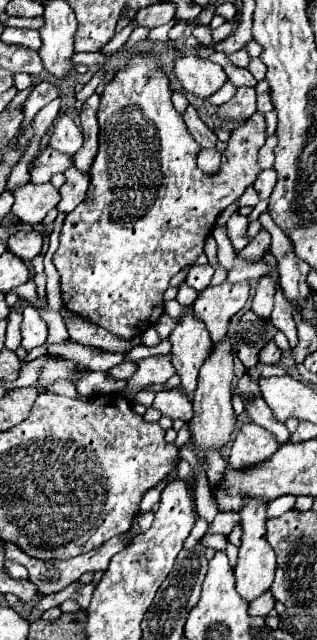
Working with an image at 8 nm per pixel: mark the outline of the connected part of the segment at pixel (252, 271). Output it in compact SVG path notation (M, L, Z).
M237 255L233 269L227 273L227 281L231 281L231 283L237 283L237 281L257 281L261 277L271 277L275 281L275 285L279 287L279 273L277 273L277 269L271 267L269 263L265 263L263 257L251 263L251 261L245 261L245 259L241 259Z

